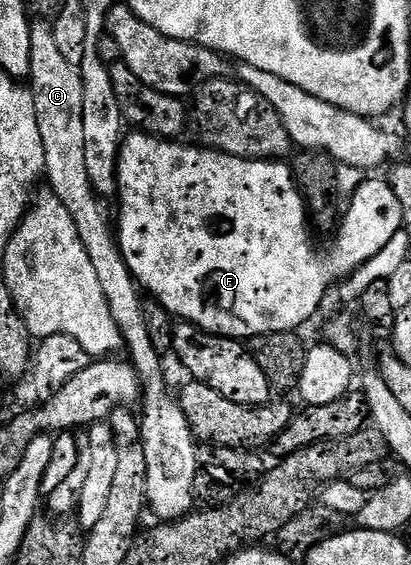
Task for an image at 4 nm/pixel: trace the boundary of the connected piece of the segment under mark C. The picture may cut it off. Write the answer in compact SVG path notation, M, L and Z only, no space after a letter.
M37 18L32 21L31 30L31 70L27 77L27 87L33 94L35 118L39 122L39 138L43 138L43 154L45 155L44 179L49 180L48 187L57 195L59 202L71 210L71 218L75 218L75 230L79 230L79 242L87 250L87 258L91 258L91 266L95 266L95 275L99 278L99 286L103 286L103 298L107 298L107 306L111 310L111 318L115 318L115 326L119 326L124 347L129 347L128 363L137 371L143 389L143 403L140 405L139 423L143 454L147 454L147 490L145 498L148 511L157 515L161 522L177 520L187 516L195 508L193 487L195 474L199 467L198 441L193 435L191 426L183 414L180 403L169 397L165 389L165 372L161 369L161 356L149 337L149 324L145 321L145 308L141 305L142 289L134 280L131 270L117 244L114 227L111 225L111 212L105 209L106 201L91 186L91 178L87 178L87 162L83 155L83 82L78 68L71 66L67 58L57 49L52 23Z

